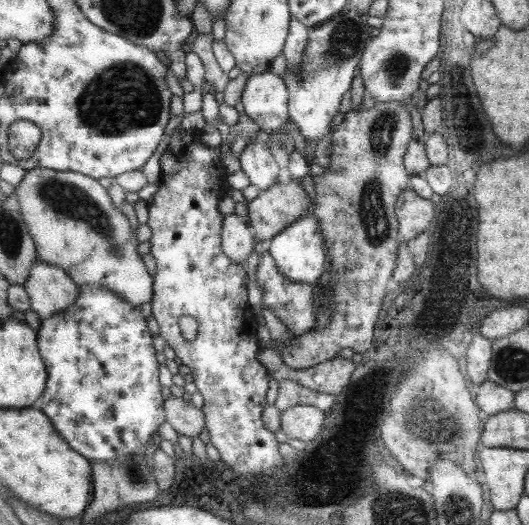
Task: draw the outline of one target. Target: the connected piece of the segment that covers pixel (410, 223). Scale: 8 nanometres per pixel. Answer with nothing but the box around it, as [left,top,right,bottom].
[396,190,438,244]

